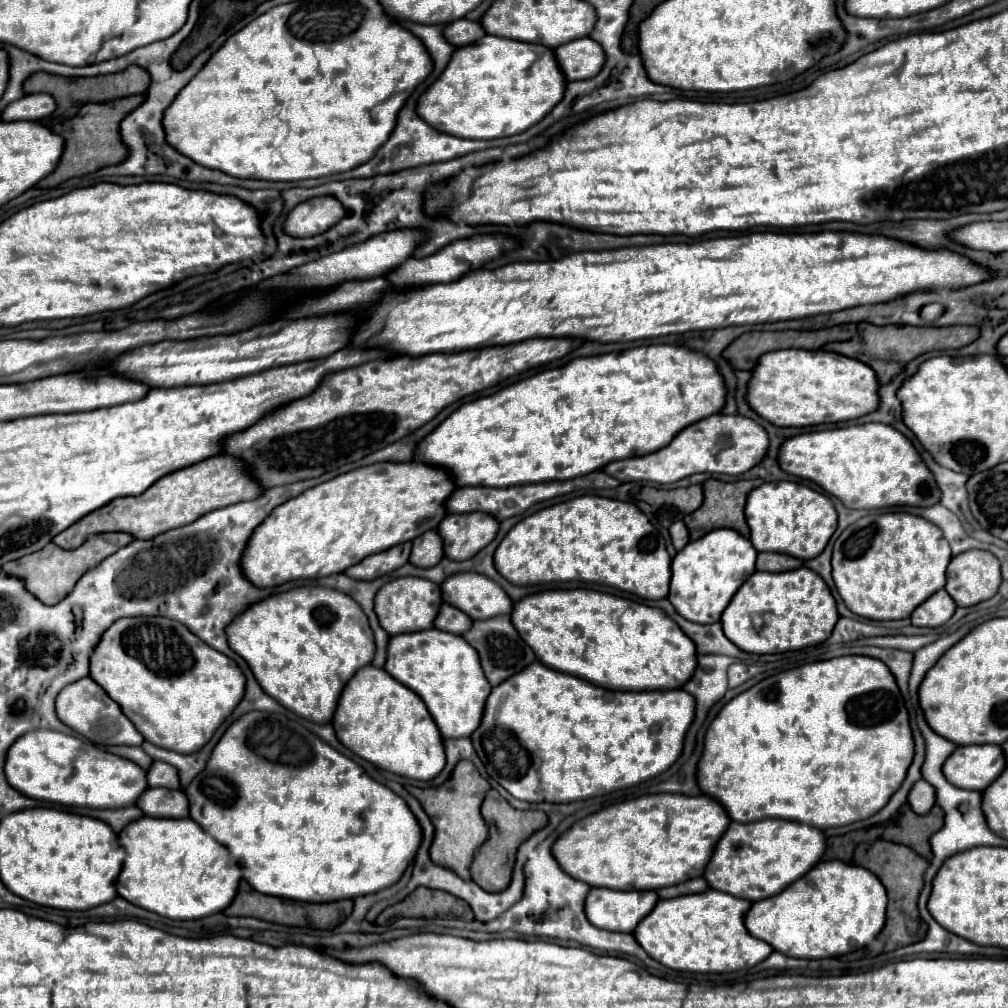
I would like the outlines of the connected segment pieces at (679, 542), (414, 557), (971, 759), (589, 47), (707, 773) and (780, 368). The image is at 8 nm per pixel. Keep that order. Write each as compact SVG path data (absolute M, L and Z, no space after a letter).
M674 522L670 526L670 536L672 536L672 544L676 550L682 550L688 544L688 528L684 526L684 522Z
M428 530L414 540L410 562L420 568L430 568L436 566L442 560L442 556L444 556L444 548L438 530Z
M996 744L956 746L946 758L942 772L952 786L982 792L1006 768L1002 748Z
M580 38L562 44L554 48L554 56L566 80L592 78L604 64L604 54L592 38Z
M842 656L764 678L722 706L706 730L696 782L702 794L724 806L730 820L784 818L824 830L864 820L884 808L900 788L912 756L908 712L888 666L868 656Z
M776 350L760 358L748 384L748 404L776 426L816 426L856 420L880 406L876 372L836 352Z

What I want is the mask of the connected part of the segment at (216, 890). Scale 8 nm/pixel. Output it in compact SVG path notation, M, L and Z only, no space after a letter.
M142 816L118 834L120 846L124 848L124 864L120 870L120 876L116 878L116 892L124 900L132 902L134 906L146 908L150 912L156 912L160 916L172 918L172 920L198 920L204 916L212 916L216 912L222 912L236 896L238 882L242 878L240 866L232 860L230 852L212 840L194 820L172 820L172 818L152 818Z

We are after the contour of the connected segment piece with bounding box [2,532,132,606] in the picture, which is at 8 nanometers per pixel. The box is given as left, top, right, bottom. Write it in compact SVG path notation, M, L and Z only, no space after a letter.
M112 532L112 534L96 534L96 536L90 536L82 546L78 546L74 550L64 550L64 548L58 548L56 544L48 544L48 546L44 546L44 550L38 550L36 554L28 554L24 558L18 558L16 562L4 564L2 570L8 576L20 578L26 584L26 590L30 594L34 594L42 604L50 606L50 604L60 602L68 592L72 592L74 584L78 582L78 578L86 570L98 566L100 560L104 560L110 554L114 554L118 548L126 546L128 542L132 542L132 536L130 534Z

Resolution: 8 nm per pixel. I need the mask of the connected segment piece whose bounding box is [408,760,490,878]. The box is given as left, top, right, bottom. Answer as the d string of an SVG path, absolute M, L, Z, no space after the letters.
M460 760L452 770L452 776L442 786L432 786L432 788L408 786L408 792L422 804L424 812L428 814L428 818L436 828L434 840L430 846L432 862L440 866L448 866L450 870L460 874L460 878L470 878L472 856L488 838L486 836L488 828L480 814L480 804L488 790L490 790L490 784L478 774L478 770L470 760Z

